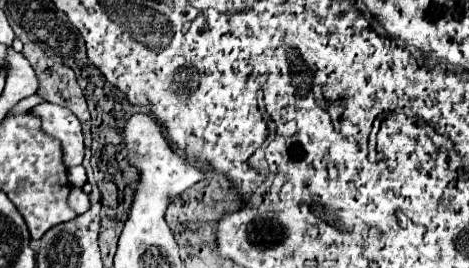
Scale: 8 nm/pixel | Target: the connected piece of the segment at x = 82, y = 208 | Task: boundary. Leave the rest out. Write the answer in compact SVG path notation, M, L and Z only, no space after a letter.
M79 187L71 189L71 193L69 193L69 207L75 213L85 213L89 209L89 197L83 193L83 189L79 189Z

